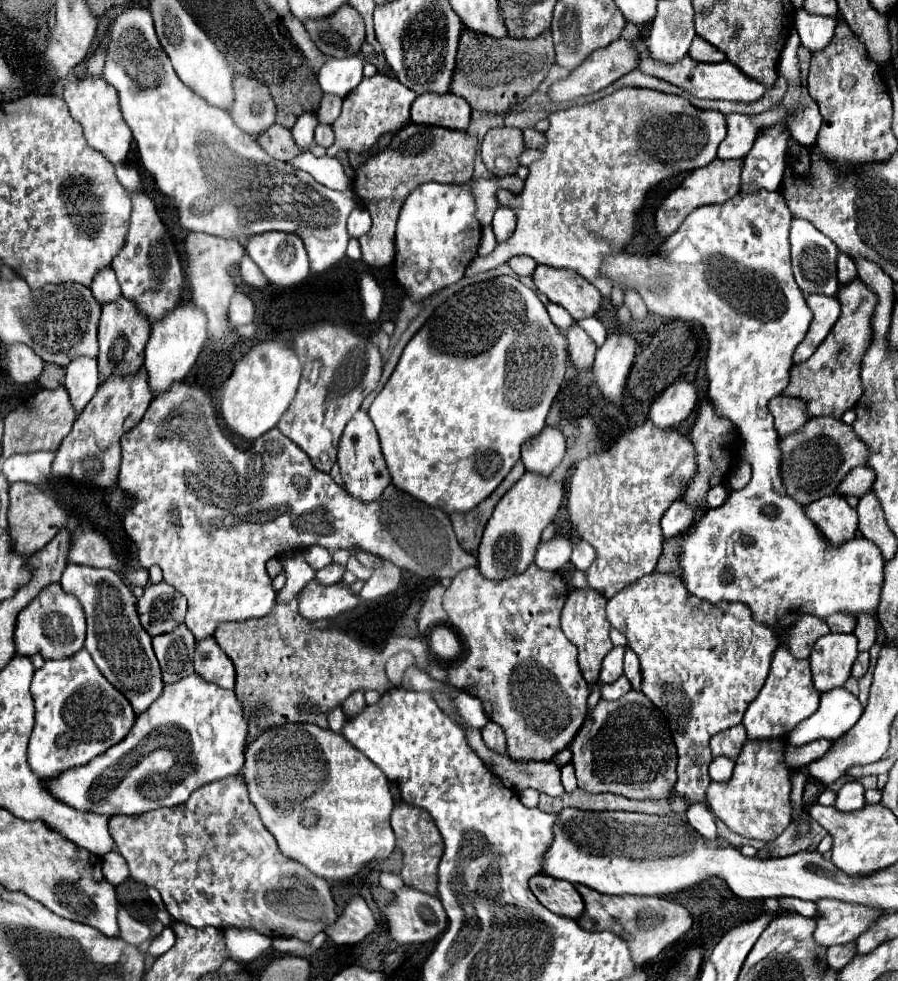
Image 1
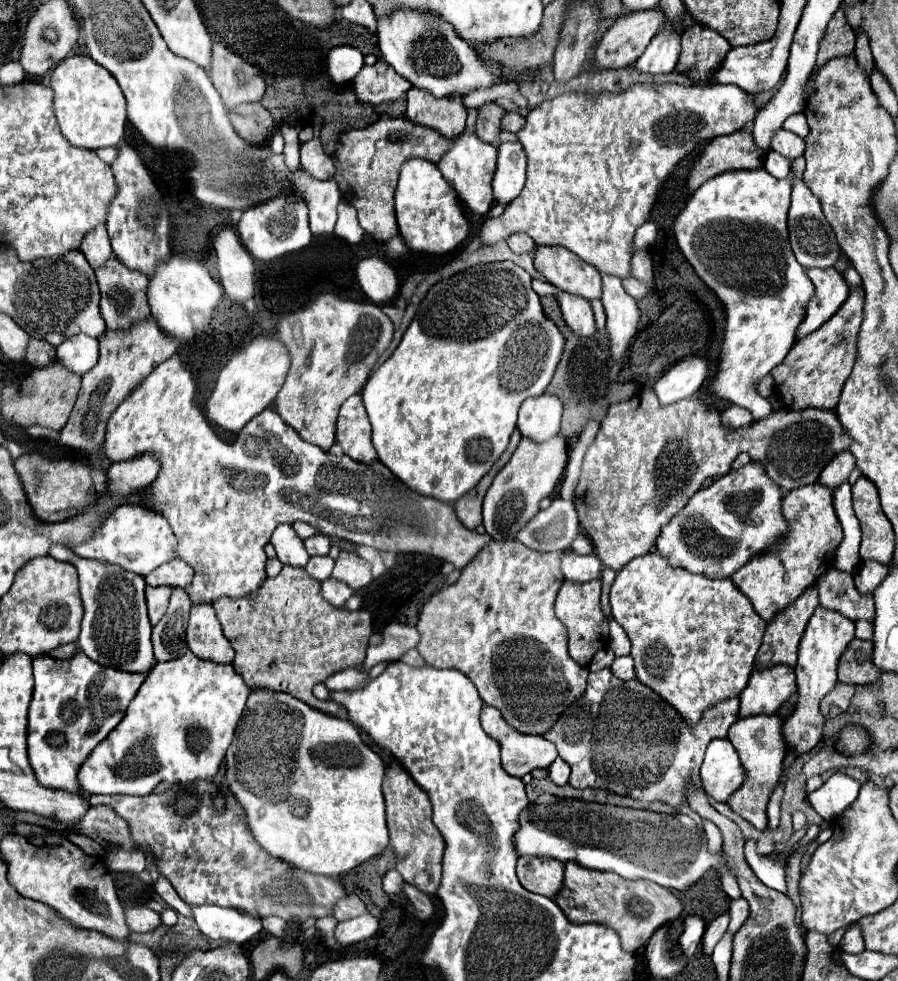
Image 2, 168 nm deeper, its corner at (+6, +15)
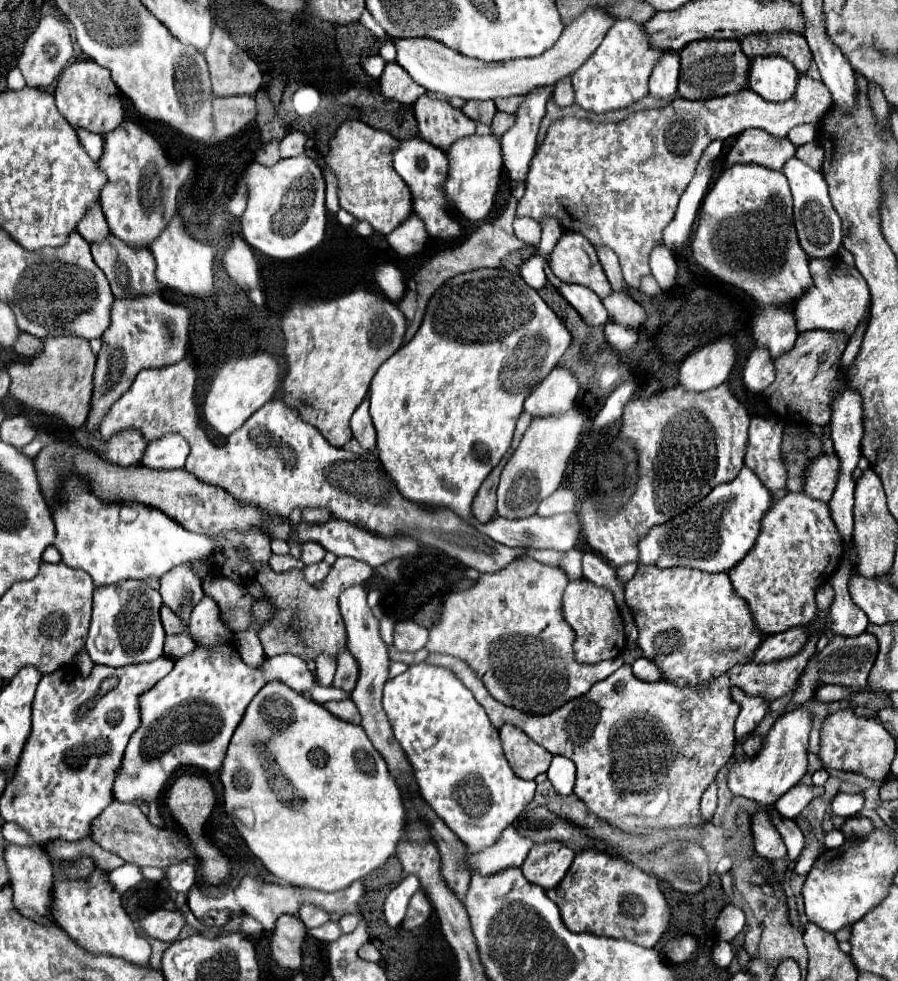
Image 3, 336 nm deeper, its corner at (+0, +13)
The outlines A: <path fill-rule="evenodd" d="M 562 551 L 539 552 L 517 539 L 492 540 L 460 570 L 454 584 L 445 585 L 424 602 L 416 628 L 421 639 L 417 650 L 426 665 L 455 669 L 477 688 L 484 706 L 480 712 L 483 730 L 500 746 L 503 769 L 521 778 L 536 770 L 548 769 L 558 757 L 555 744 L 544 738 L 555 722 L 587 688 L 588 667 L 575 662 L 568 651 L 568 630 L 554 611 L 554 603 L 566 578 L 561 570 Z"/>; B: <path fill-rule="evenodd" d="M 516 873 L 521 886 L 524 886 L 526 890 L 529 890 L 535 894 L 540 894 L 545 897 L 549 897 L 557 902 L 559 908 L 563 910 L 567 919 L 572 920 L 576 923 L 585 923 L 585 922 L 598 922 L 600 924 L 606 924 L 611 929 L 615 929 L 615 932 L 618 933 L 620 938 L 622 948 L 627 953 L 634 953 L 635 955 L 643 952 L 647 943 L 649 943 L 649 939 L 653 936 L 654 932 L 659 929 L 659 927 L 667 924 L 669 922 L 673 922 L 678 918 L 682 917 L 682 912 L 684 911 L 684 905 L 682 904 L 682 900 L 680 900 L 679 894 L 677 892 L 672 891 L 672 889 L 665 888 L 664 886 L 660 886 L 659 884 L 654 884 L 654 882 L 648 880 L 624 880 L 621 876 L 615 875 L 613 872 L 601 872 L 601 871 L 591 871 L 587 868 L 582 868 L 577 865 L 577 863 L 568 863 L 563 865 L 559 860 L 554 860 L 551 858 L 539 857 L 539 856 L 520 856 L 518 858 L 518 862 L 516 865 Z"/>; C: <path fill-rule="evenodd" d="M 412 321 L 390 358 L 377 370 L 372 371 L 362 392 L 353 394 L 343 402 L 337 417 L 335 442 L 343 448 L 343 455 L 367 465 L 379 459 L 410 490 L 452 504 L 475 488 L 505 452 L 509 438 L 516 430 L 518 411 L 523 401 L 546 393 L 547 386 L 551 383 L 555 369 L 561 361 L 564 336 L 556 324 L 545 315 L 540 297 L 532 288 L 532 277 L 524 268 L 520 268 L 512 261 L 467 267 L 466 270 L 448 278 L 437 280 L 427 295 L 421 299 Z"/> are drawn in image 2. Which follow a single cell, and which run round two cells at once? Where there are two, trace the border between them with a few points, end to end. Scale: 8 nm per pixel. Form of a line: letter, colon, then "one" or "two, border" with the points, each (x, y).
A: two, border (484, 705), (493, 706), (504, 721), (520, 733), (543, 735)
B: two, border (565, 865), (562, 887), (554, 898)
C: two, border (360, 393), (370, 423), (370, 441), (378, 458)

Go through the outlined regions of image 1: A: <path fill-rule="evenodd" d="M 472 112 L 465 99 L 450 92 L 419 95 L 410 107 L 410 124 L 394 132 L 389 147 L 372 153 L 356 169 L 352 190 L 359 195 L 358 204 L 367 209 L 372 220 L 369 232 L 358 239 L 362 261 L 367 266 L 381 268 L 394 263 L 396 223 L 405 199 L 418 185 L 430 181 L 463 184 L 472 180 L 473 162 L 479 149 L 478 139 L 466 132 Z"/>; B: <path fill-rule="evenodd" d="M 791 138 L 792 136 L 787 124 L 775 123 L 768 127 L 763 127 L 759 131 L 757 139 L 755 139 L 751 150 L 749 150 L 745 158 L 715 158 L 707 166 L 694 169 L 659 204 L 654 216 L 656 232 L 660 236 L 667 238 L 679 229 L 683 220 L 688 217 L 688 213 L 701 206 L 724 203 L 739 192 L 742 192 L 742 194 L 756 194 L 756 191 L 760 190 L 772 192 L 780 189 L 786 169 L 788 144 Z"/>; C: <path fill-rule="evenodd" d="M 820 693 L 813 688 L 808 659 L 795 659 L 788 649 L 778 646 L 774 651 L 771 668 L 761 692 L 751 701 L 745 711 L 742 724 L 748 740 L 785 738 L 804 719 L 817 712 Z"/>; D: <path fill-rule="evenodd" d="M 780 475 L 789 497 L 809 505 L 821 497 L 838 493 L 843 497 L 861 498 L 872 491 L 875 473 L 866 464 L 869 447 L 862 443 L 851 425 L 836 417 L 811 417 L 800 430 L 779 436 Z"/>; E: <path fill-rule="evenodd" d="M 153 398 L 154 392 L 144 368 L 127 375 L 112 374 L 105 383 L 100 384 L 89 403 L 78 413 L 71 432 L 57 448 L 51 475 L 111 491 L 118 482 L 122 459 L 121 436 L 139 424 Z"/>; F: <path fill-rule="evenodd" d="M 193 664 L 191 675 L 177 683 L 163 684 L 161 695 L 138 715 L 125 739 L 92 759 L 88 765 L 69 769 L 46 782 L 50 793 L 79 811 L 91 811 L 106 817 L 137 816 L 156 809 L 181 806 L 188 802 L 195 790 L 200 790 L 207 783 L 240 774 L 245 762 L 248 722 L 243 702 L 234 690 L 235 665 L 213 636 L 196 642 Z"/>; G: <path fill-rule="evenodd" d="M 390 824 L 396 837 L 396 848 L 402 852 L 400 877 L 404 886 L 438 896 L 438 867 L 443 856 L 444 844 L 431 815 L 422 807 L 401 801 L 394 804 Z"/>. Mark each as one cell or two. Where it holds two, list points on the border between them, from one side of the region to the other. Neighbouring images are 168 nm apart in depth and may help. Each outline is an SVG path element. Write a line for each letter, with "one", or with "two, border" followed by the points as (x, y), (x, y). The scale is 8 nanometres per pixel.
A: two, border (411, 122), (440, 125), (445, 128), (465, 132)
B: two, border (743, 159), (740, 172), (740, 191)
C: one
D: two, border (866, 464), (854, 467), (840, 481), (836, 487), (836, 492)
E: one
F: two, border (194, 672), (217, 685), (233, 690)
G: one

